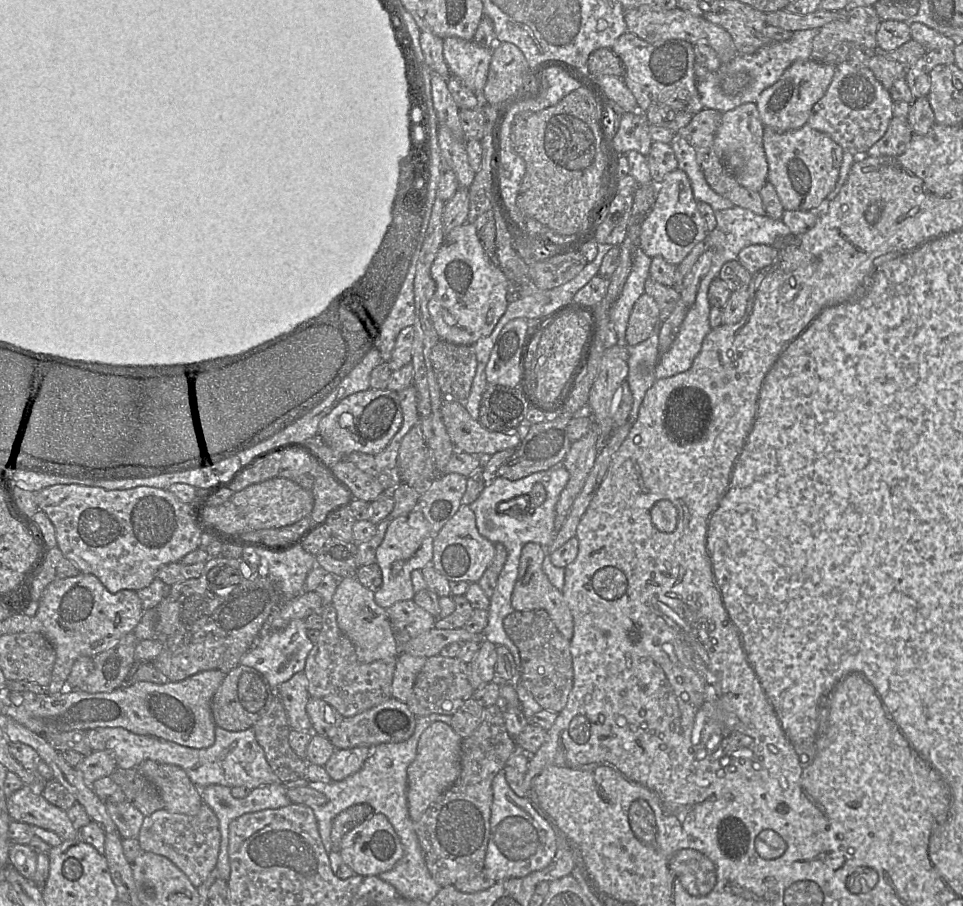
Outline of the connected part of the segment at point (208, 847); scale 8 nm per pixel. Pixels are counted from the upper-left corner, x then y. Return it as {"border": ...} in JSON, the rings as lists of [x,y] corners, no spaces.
{"border":[[[202,803],[196,815],[171,813],[166,809],[158,810],[144,818],[138,835],[138,842],[142,851],[168,858],[184,872],[196,888],[207,879],[216,867],[220,841],[218,818],[205,803]]]}

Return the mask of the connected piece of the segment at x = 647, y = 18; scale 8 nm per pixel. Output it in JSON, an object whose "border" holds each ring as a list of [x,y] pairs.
{"border":[[[645,2],[636,8],[625,9],[624,19],[629,32],[649,43],[671,39],[685,40],[693,45],[696,43],[706,43],[716,51],[721,63],[730,62],[739,54],[728,31],[705,20],[704,17],[692,14],[679,7],[671,10],[663,10],[651,2]]]}

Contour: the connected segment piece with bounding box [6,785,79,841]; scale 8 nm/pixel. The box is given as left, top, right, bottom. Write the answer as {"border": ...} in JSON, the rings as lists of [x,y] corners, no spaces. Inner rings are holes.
{"border":[[[23,785],[6,799],[12,821],[27,823],[56,833],[63,841],[79,837],[66,811],[49,803],[38,790]]]}

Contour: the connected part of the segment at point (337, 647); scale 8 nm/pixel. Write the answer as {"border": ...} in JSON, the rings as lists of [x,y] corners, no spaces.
{"border":[[[325,606],[321,615],[320,635],[307,656],[304,669],[309,696],[325,701],[344,718],[353,717],[390,699],[397,658],[372,663],[359,661],[354,645],[338,627],[334,606]]]}

